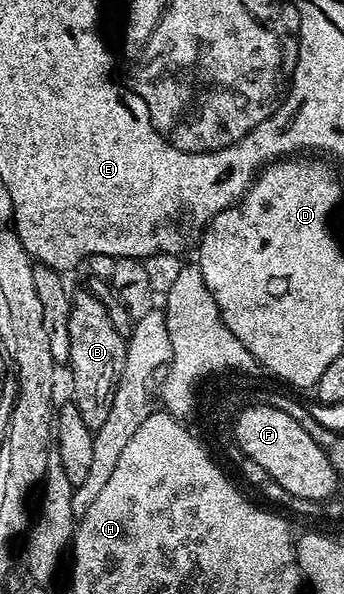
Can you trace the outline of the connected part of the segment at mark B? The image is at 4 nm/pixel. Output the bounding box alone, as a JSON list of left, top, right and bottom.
[69,291,127,428]

